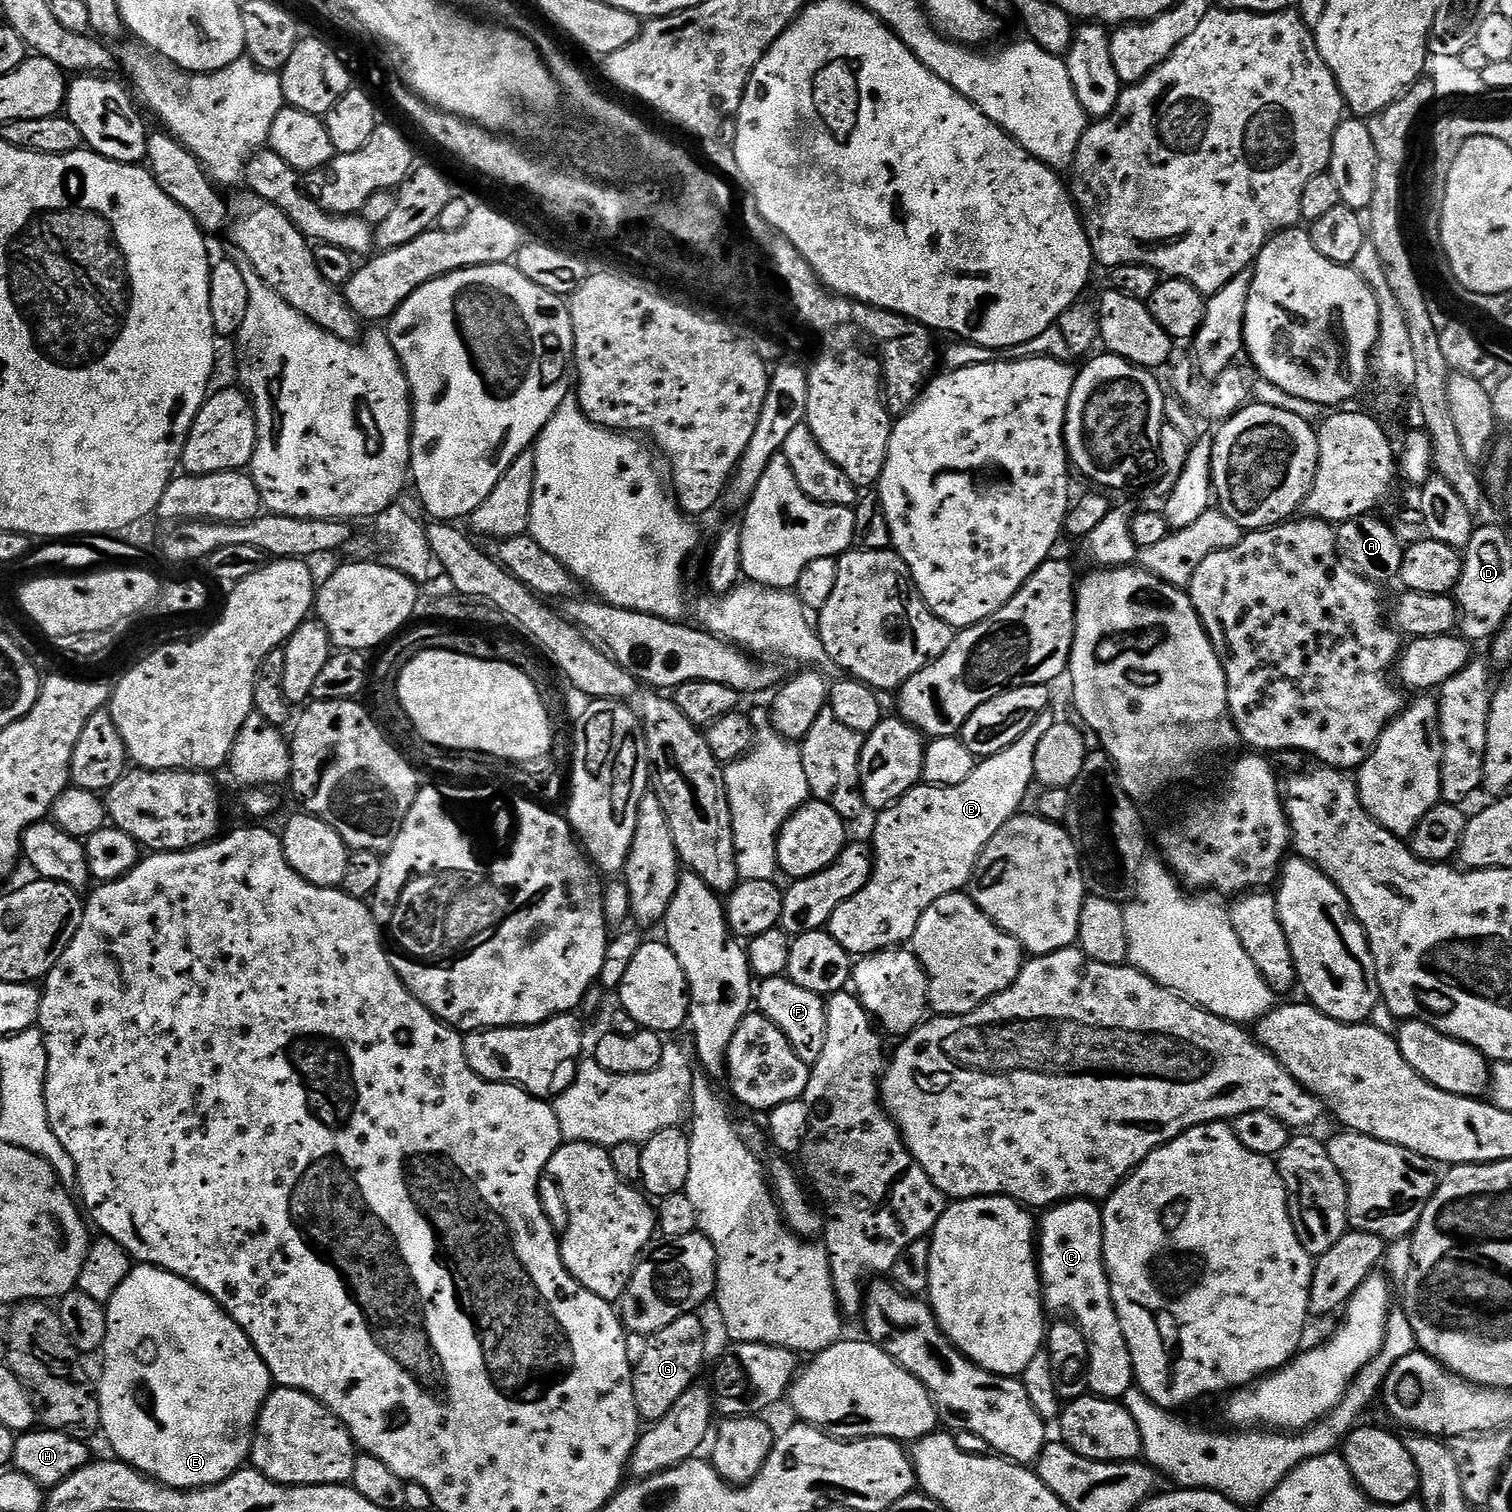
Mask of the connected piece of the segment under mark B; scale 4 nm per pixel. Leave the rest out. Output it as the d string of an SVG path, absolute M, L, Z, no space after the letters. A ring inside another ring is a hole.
M1053 711L1043 712L1034 726L1018 738L1006 750L993 756L983 757L977 763L974 774L966 778L966 782L958 782L958 786L934 786L919 783L901 800L883 809L876 820L876 829L872 832L870 847L873 854L872 877L854 894L854 898L846 898L838 910L828 920L827 932L840 943L853 957L872 956L876 952L884 952L888 948L904 946L911 941L914 930L918 926L918 918L938 898L951 892L967 889L972 883L972 875L976 873L976 864L980 860L986 845L1006 826L1006 822L1021 811L1024 799L1028 796L1028 787L1033 787L1034 752L1038 742L1046 735L1052 725L1058 722Z

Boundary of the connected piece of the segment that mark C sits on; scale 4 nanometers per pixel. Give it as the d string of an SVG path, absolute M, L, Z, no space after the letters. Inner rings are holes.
M1065 1200L1047 1209L1038 1220L1038 1263L1045 1305L1051 1311L1053 1308L1060 1312L1065 1308L1072 1312L1068 1314L1088 1343L1087 1391L1104 1400L1123 1401L1126 1390L1134 1386L1132 1359L1112 1301L1108 1270L1104 1266L1104 1214L1101 1205L1094 1200Z

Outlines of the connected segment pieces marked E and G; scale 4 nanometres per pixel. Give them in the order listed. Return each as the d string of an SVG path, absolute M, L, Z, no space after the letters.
M137 1263L131 1274L114 1290L114 1298L110 1298L106 1305L108 1310L108 1325L106 1326L106 1342L102 1349L104 1356L104 1373L98 1380L98 1395L100 1398L100 1427L102 1436L108 1439L115 1455L125 1464L151 1476L159 1484L171 1488L205 1488L211 1484L222 1482L230 1478L240 1468L245 1467L252 1450L252 1434L256 1430L256 1420L260 1417L260 1407L266 1402L268 1393L274 1387L274 1381L264 1359L250 1342L250 1338L224 1312L217 1300L210 1298L210 1294L194 1286L186 1278L168 1272L164 1268L155 1268L152 1264Z
M689 1314L674 1318L670 1326L648 1337L646 1354L636 1365L632 1374L634 1402L641 1421L655 1422L670 1414L670 1406L682 1398L697 1383L704 1368L704 1324L699 1315Z

